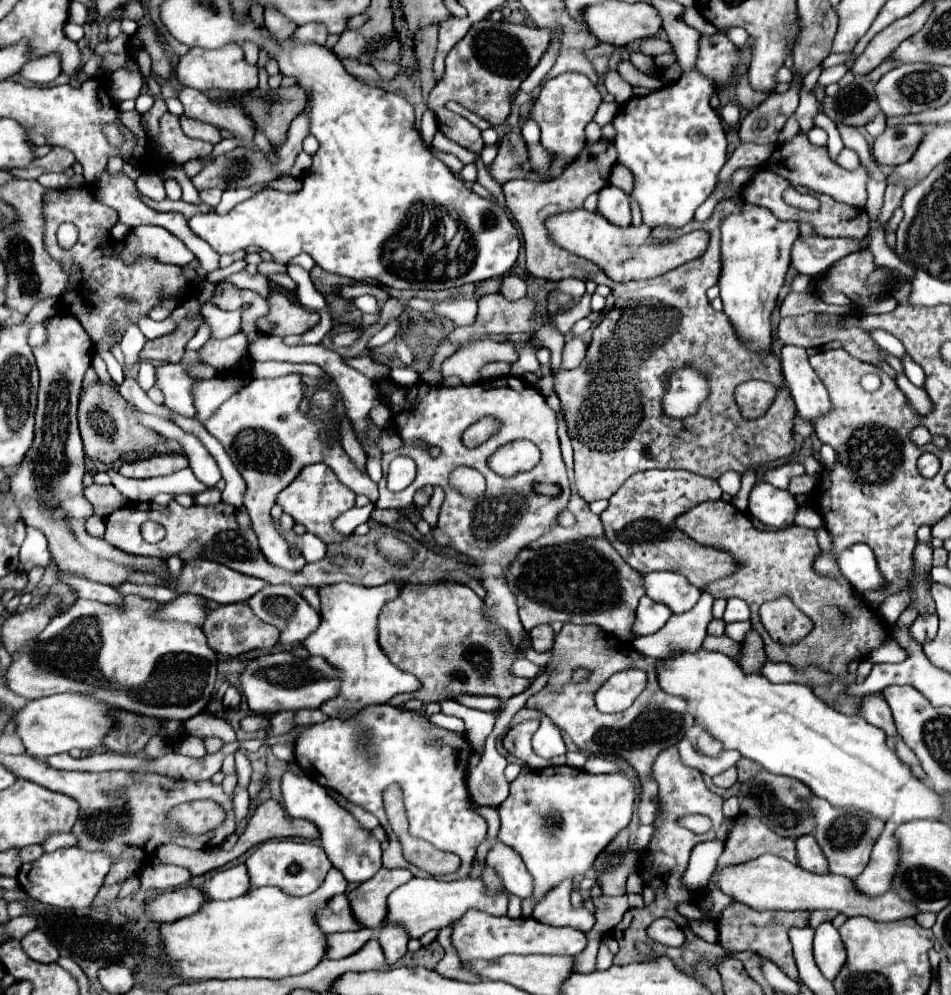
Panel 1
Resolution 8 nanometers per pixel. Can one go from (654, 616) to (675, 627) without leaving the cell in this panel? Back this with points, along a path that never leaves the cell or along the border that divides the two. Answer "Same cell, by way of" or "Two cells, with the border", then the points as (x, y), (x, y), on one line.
Two cells, with the border (634, 636), (652, 635), (654, 632), (658, 632), (673, 615)

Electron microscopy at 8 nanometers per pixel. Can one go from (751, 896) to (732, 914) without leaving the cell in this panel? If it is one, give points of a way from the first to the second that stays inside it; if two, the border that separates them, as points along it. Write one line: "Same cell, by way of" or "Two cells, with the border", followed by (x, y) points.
Two cells, with the border (710, 880), (714, 882), (714, 886), (720, 892), (730, 896), (734, 902), (740, 902), (740, 904), (745, 904), (754, 910), (810, 911)

